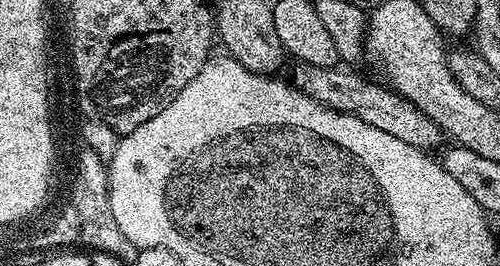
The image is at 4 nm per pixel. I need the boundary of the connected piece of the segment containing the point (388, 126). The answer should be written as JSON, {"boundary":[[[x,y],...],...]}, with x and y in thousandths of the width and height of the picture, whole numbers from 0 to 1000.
{"boundary":[[[602,237],[586,252],[590,256],[588,293],[584,293],[588,331],[626,380],[636,380],[682,425],[712,432],[712,447],[728,447],[728,462],[744,462],[744,477],[792,523],[802,523],[834,560],[868,568],[868,556],[874,564],[886,541],[882,538],[888,530],[884,481],[864,462],[864,447],[856,447],[856,432],[830,402],[816,368],[790,350],[770,316],[752,320],[716,274],[690,274],[684,252],[650,259]]]}

